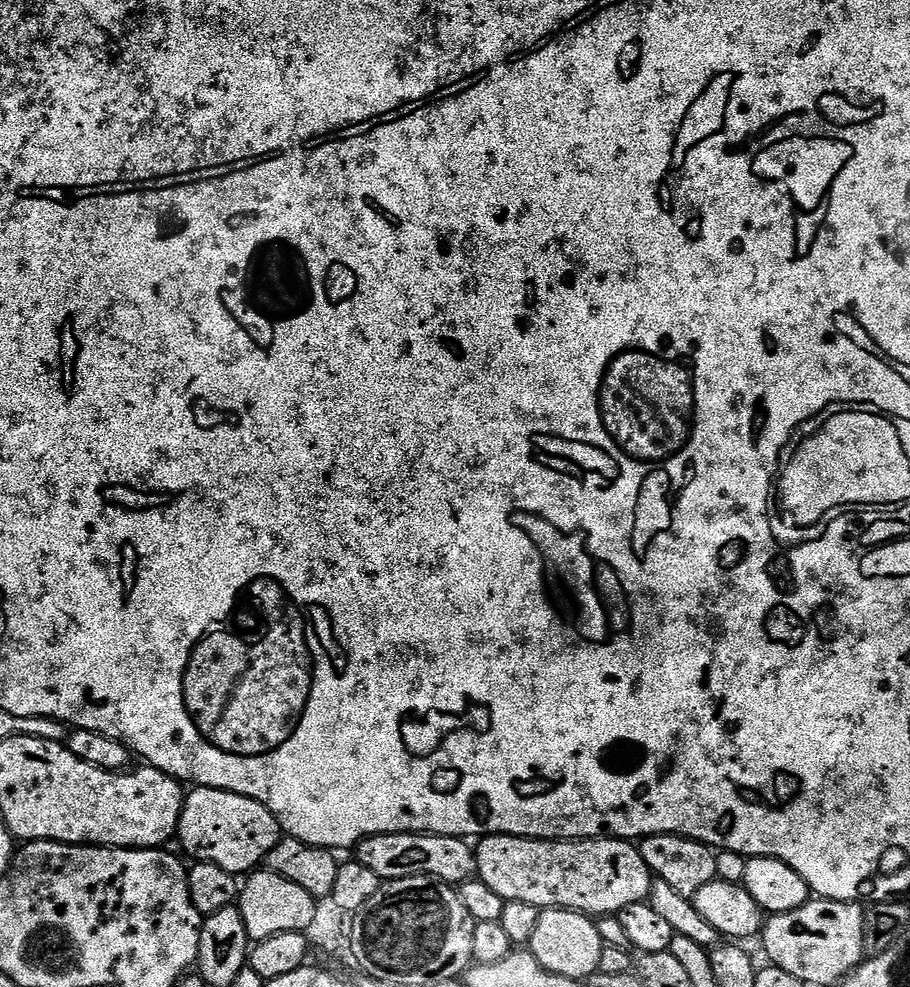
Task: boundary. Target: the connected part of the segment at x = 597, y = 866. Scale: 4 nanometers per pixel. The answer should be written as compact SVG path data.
M494 834L493 836L481 836L475 841L474 855L476 858L476 876L482 882L486 882L486 886L490 886L490 890L494 890L494 894L499 894L506 902L509 900L513 900L514 902L530 902L530 906L538 906L542 910L545 908L565 908L571 912L583 912L585 916L603 918L605 916L616 916L623 908L631 904L643 904L652 895L652 886L654 883L652 871L646 866L639 847L635 843L626 840L615 838L597 838L595 840L535 840L529 836Z

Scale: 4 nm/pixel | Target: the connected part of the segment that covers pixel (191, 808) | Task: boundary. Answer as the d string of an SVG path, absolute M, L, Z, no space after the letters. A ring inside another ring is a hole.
M193 787L185 795L184 809L180 815L178 841L201 864L222 866L233 874L251 873L265 863L282 833L274 814L264 804L242 794L221 788Z

